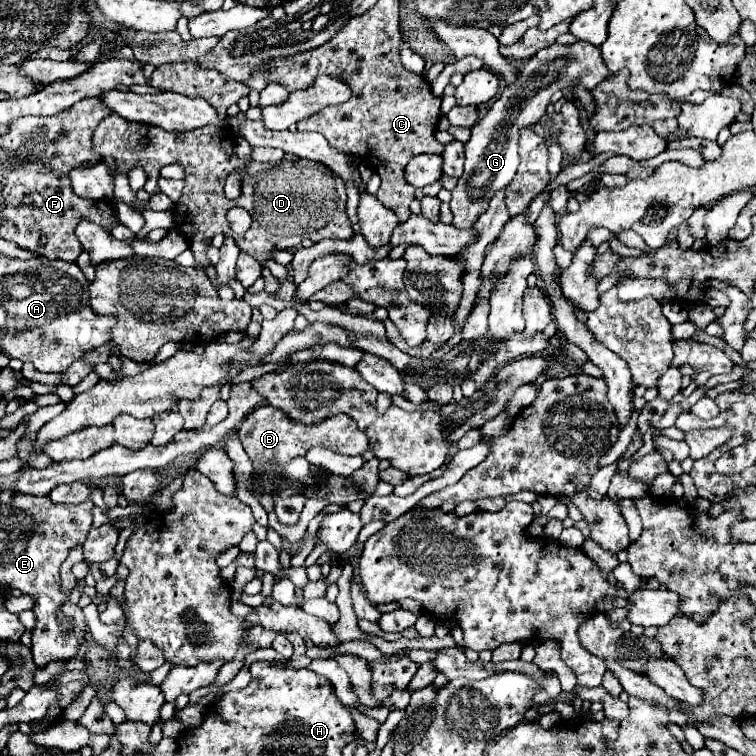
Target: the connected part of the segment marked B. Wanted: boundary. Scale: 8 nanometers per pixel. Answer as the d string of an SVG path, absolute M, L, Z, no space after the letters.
M264 404L252 410L240 424L238 436L246 454L254 464L254 480L262 478L268 464L284 468L296 456L306 456L306 452L316 444L346 456L362 456L368 450L368 438L356 426L356 422L352 422L352 418L348 418L346 414L336 414L332 418L326 418L324 422L306 426L302 422L294 422L292 418L288 418L288 414L284 414L280 408L274 408L270 404Z

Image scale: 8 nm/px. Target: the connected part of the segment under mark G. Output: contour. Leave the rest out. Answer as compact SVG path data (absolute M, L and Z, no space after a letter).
M576 40L574 44L550 44L538 50L520 70L520 78L508 86L486 116L472 126L472 136L466 142L464 174L452 190L452 224L456 228L472 228L472 222L476 222L476 218L488 208L490 198L514 178L518 168L518 130L520 126L534 126L538 122L556 90L568 86L584 86L586 90L592 90L608 76L610 72L604 66L600 48L590 42Z

